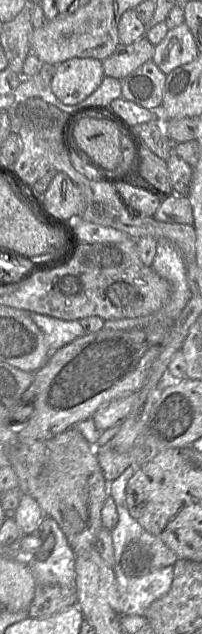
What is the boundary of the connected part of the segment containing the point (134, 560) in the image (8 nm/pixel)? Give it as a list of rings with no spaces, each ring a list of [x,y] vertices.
[[[144,530],[125,547],[120,568],[129,577],[143,577],[153,571],[172,566],[177,560],[177,554],[161,539]]]

